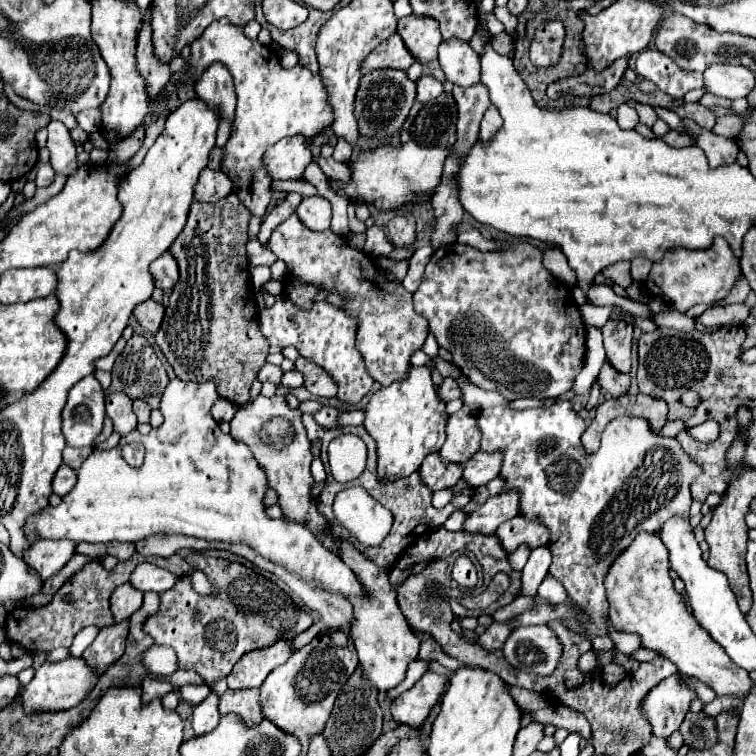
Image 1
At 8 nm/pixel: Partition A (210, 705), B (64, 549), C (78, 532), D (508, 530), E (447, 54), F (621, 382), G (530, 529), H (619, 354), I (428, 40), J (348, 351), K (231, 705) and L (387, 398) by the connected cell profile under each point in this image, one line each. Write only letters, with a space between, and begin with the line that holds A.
A
B
C
D G
E
F
H
I
J
K
L

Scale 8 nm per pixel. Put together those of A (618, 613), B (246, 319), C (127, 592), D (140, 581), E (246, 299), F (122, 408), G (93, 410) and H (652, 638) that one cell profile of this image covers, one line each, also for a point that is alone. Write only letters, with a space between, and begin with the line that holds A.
A H
B E
C
D
F
G

